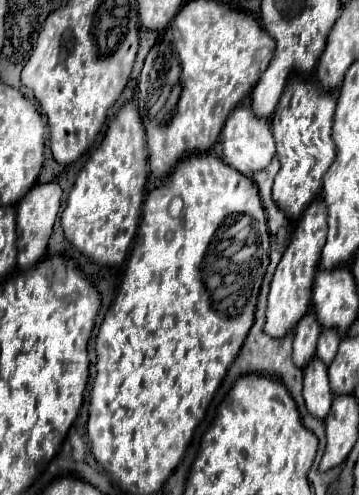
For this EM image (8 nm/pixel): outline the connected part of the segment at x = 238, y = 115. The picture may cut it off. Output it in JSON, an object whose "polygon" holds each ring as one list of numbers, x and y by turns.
{"polygon":[[241,104,241,106,237,106,237,110,233,110,233,114,229,114,229,118,225,122,225,130,221,132,221,142,223,142,225,162,231,168,239,170,241,174,263,170,275,154,271,122,267,118,259,118,257,114,253,114,253,108,249,104]]}

